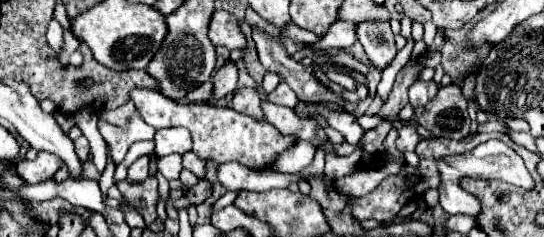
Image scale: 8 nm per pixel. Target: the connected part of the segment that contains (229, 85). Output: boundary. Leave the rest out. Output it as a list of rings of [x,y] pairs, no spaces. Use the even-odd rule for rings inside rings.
[[[226,59],[224,65],[214,73],[214,97],[220,99],[226,93],[232,93],[238,83],[238,67],[232,59]]]

